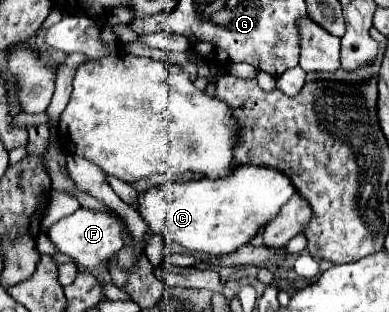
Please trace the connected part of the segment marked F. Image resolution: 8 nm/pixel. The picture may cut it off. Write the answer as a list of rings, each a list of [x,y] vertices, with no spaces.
[[[77,209],[73,215],[63,217],[59,223],[55,223],[49,229],[47,237],[59,253],[65,253],[79,267],[91,269],[91,267],[97,267],[97,265],[109,261],[121,249],[121,245],[123,245],[121,225],[123,225],[123,221],[117,215],[99,213],[99,211],[91,211],[91,209]]]

